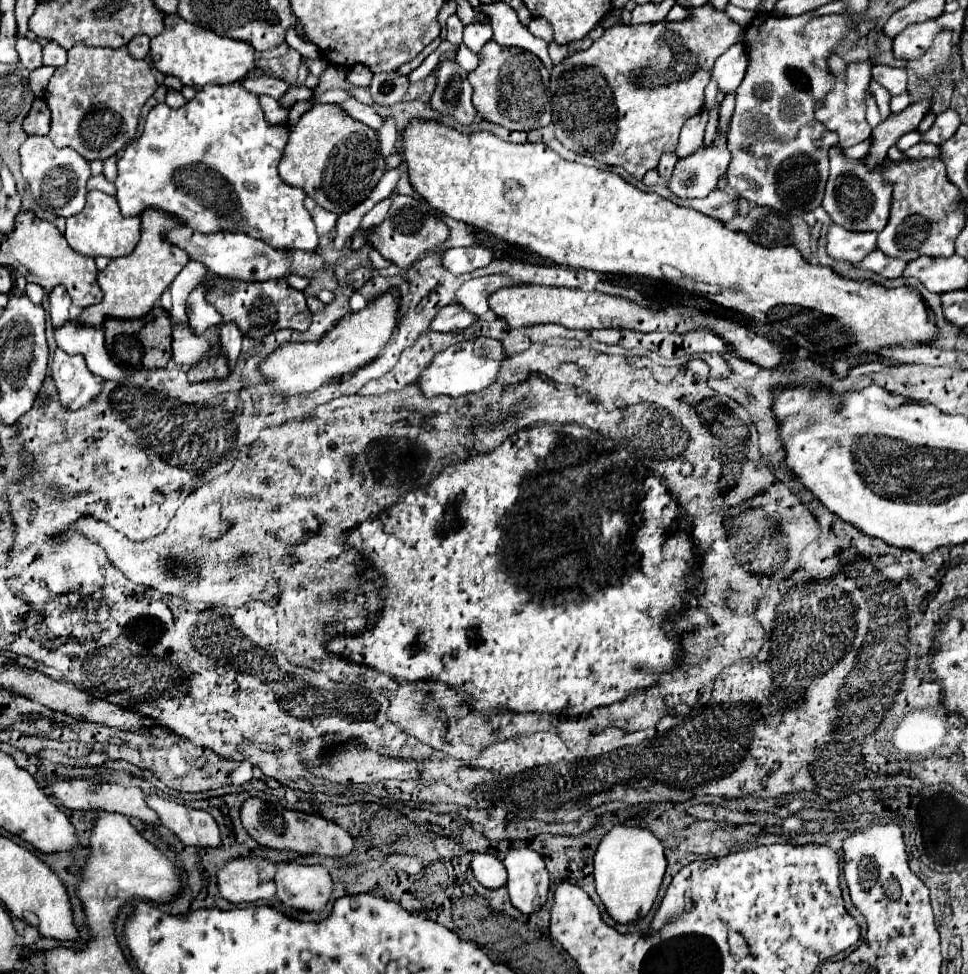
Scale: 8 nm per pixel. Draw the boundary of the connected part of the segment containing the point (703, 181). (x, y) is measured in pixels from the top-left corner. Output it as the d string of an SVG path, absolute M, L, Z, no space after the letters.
M717 133L709 147L701 145L695 153L677 161L667 187L677 197L705 197L715 189L717 179L725 175L729 159L725 135Z

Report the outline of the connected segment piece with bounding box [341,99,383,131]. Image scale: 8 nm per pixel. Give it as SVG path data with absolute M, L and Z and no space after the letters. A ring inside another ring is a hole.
M345 101L343 105L343 111L347 111L353 119L359 119L359 121L363 121L365 125L369 125L369 127L373 127L375 131L379 131L381 127L383 127L383 117L375 111L375 107L371 107L371 105L365 105L365 103L359 103L359 101Z

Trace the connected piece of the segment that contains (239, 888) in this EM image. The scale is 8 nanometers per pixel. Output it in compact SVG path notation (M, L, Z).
M237 857L217 871L221 897L231 903L271 901L275 897L275 865L261 857Z

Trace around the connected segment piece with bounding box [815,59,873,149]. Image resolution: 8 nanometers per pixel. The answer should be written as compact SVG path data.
M869 59L861 61L861 63L849 63L845 79L843 81L837 79L835 87L825 95L825 101L815 109L817 119L821 123L825 123L827 129L831 129L839 135L839 145L843 149L857 145L871 135L871 127L865 121L865 93L859 93L859 91L867 89L867 85L871 81L871 69L873 69L873 63Z

